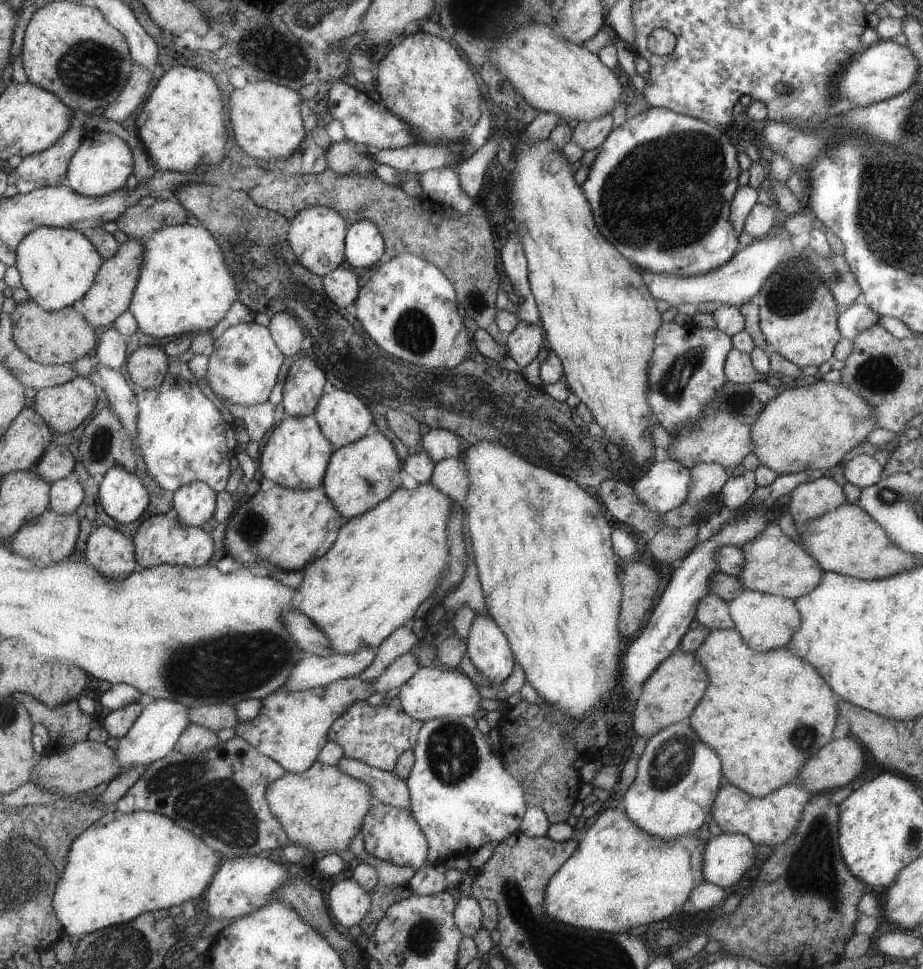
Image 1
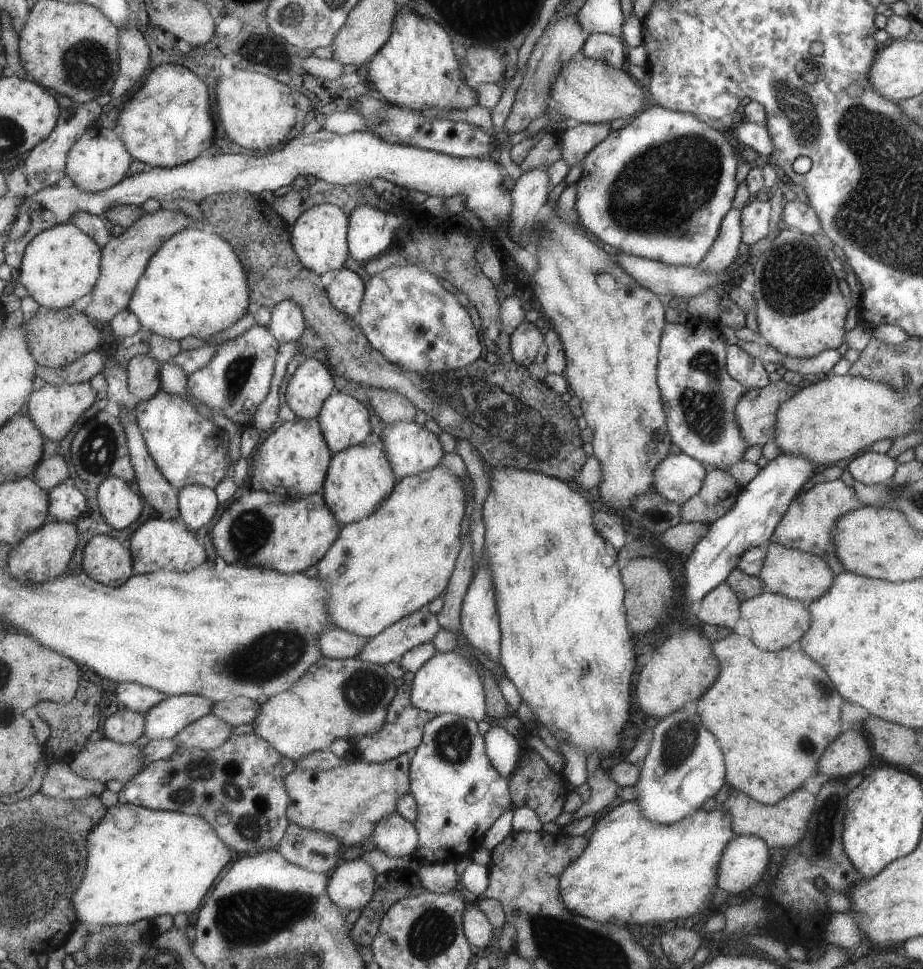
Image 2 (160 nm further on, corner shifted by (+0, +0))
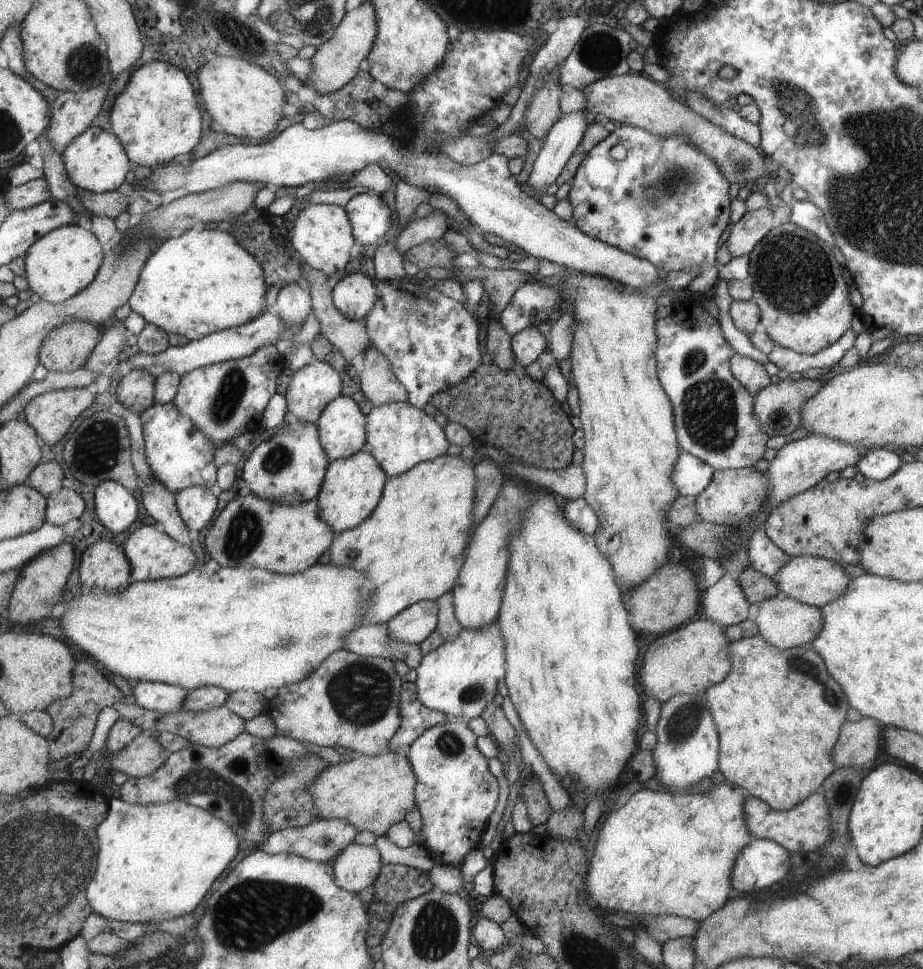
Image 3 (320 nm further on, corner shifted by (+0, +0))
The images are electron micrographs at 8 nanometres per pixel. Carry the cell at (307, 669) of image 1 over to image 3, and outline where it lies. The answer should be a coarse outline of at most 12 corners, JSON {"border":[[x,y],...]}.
{"border":[[435,600],[411,604],[389,620],[389,638],[419,644],[436,630]]}

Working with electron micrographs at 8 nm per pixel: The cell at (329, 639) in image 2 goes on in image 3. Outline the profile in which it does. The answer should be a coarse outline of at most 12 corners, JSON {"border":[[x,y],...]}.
{"border":[[388,624],[357,626],[343,649],[417,669],[418,644],[389,638]]}

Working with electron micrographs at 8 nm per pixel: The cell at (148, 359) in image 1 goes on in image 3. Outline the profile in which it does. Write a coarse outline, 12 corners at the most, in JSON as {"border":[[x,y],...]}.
{"border":[[130,370],[117,386],[119,402],[142,415],[155,402],[155,377]]}

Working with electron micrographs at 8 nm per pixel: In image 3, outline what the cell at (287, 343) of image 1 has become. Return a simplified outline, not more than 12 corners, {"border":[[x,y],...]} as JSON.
{"border":[[299,283],[280,289],[270,310],[290,325],[313,313],[312,293]]}

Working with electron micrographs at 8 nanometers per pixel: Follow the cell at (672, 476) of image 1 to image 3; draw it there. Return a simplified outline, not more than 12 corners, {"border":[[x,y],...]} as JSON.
{"border":[[681,452],[671,472],[679,497],[695,497],[714,469]]}

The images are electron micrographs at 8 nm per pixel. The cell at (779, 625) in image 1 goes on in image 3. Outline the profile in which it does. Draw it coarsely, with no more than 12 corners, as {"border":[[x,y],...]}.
{"border":[[782,593],[751,617],[769,646],[807,645],[821,631],[819,608]]}

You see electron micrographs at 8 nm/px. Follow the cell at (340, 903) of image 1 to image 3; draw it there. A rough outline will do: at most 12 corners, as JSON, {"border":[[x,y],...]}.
{"border":[[353,842],[334,864],[336,884],[358,894],[384,866],[375,844]]}

